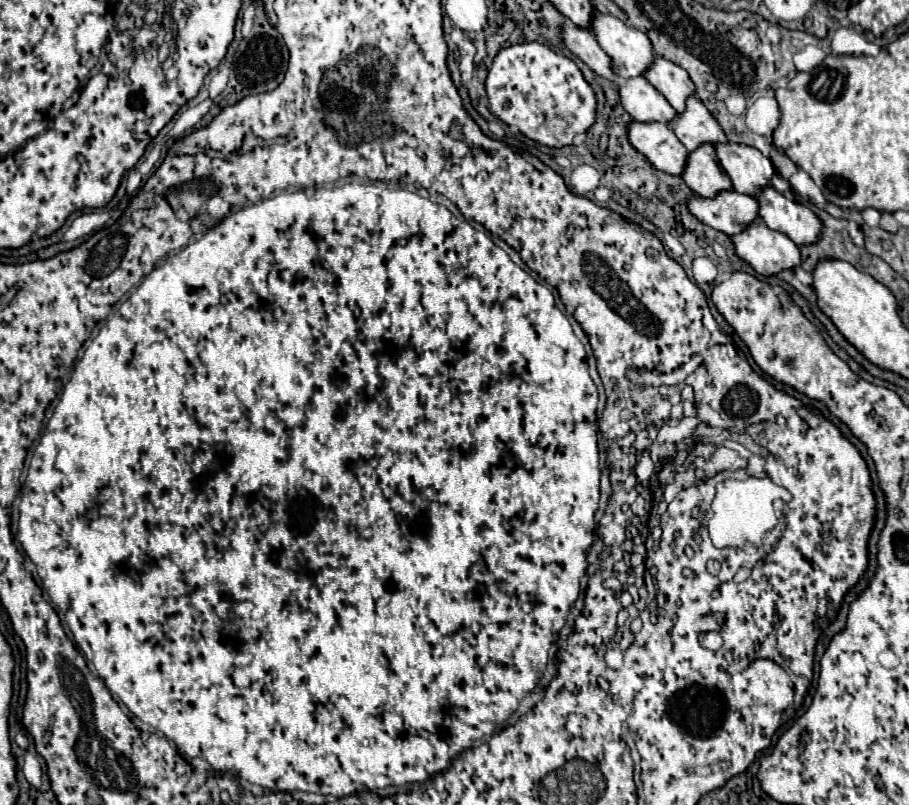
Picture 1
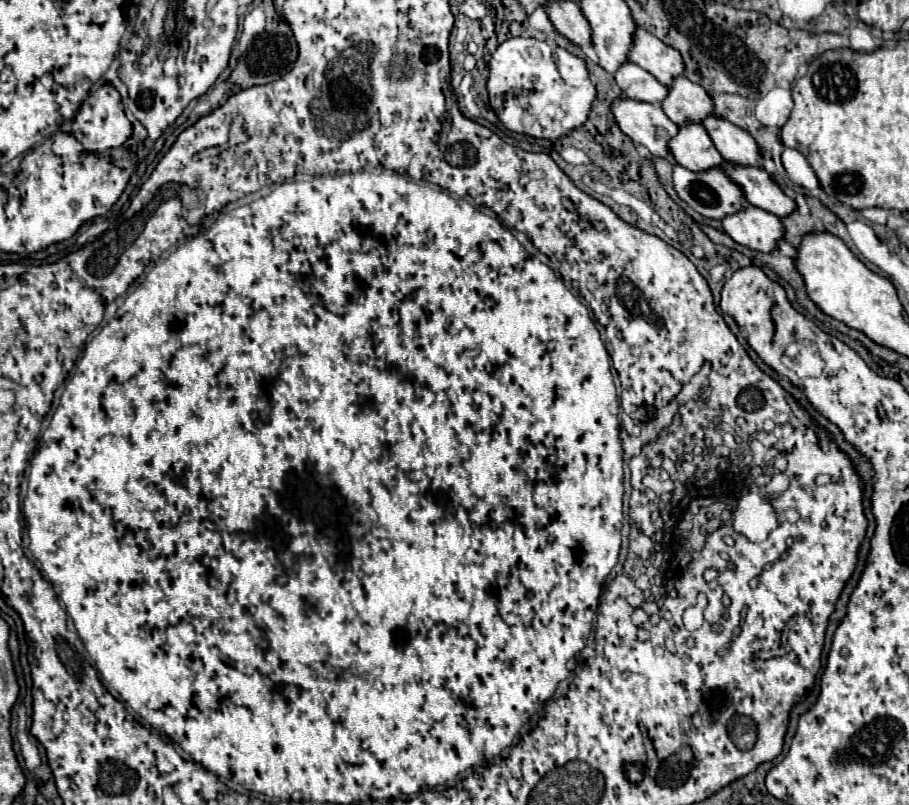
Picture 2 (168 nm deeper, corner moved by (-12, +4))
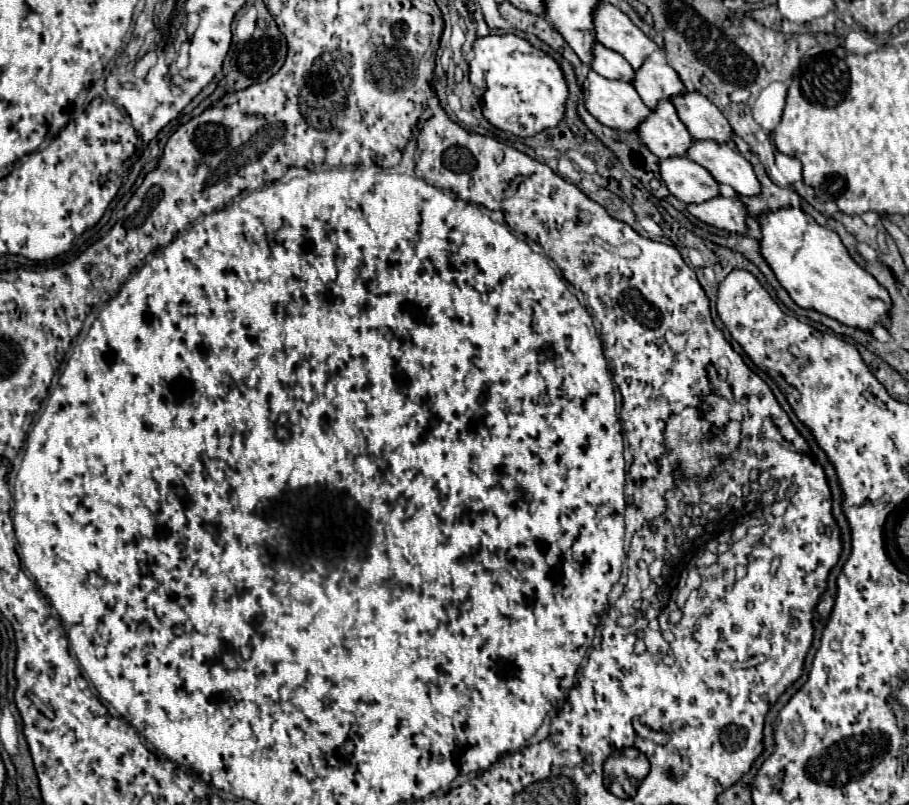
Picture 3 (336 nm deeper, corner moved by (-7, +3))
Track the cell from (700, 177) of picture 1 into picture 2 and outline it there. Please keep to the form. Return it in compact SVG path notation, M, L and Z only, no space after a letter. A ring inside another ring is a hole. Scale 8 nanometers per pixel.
M700 124L680 128L678 136L670 140L672 160L692 172L708 172L724 164L722 154L714 148L708 132Z

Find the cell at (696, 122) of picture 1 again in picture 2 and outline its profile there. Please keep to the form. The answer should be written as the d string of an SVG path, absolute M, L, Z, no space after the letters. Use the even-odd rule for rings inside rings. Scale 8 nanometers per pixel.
M686 76L674 80L674 88L670 88L662 108L666 116L678 126L702 124L708 116L716 116L710 94L700 84L690 82Z

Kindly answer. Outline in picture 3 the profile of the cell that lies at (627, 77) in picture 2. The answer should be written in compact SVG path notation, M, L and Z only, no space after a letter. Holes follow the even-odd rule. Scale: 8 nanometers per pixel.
M595 43L593 49L591 49L591 71L603 75L603 77L609 77L609 79L623 79L623 81L629 81L629 77L633 77L633 67L615 51L603 47L601 43Z

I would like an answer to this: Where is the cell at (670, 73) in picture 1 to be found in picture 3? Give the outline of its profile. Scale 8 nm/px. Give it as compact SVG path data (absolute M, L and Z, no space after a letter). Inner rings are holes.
M597 3L593 11L593 27L595 39L623 55L633 69L639 69L641 61L657 51L657 45L639 27L635 27L623 11L619 11L611 3Z

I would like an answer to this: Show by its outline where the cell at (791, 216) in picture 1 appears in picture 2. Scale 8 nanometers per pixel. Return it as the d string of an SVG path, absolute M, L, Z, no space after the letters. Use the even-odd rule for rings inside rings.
M726 162L722 170L744 190L744 196L752 206L772 212L778 218L786 218L796 212L796 202L782 192L764 168L742 168Z

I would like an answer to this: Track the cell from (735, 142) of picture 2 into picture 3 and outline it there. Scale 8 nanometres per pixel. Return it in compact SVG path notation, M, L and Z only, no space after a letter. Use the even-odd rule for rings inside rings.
M683 91L669 97L675 105L681 123L687 127L691 137L705 137L715 141L729 141L733 129L723 113L699 91Z

